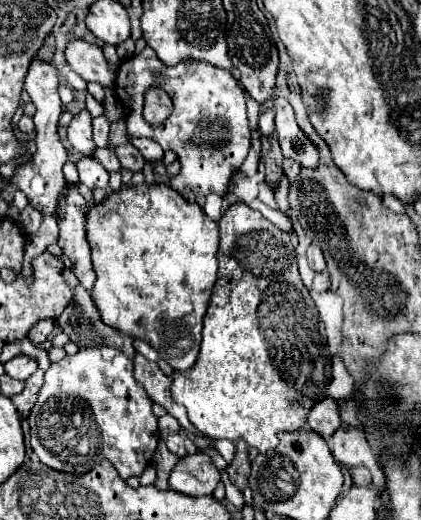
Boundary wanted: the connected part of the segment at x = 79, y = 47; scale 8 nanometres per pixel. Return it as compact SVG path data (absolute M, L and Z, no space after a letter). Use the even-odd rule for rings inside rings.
M73 41L67 45L67 63L71 69L81 75L87 83L95 81L103 89L115 87L115 71L109 69L107 59L103 57L101 47L89 45L87 41Z

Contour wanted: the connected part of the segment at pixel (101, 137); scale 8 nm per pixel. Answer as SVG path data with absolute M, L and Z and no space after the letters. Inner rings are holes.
M105 115L93 119L93 139L97 147L111 147L109 145L109 119Z

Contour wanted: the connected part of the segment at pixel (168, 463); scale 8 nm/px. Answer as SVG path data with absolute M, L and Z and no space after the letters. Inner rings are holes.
M161 439L159 441L159 447L155 451L155 457L151 461L151 465L157 469L157 479L153 483L157 489L167 489L167 477L169 477L169 473L175 467L177 461L179 461L179 457L175 457L173 453L169 453L165 441Z

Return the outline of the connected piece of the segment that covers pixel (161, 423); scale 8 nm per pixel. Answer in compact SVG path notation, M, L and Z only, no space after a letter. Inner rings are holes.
M165 414L158 418L158 429L160 436L165 438L170 434L177 433L181 426L173 416Z

